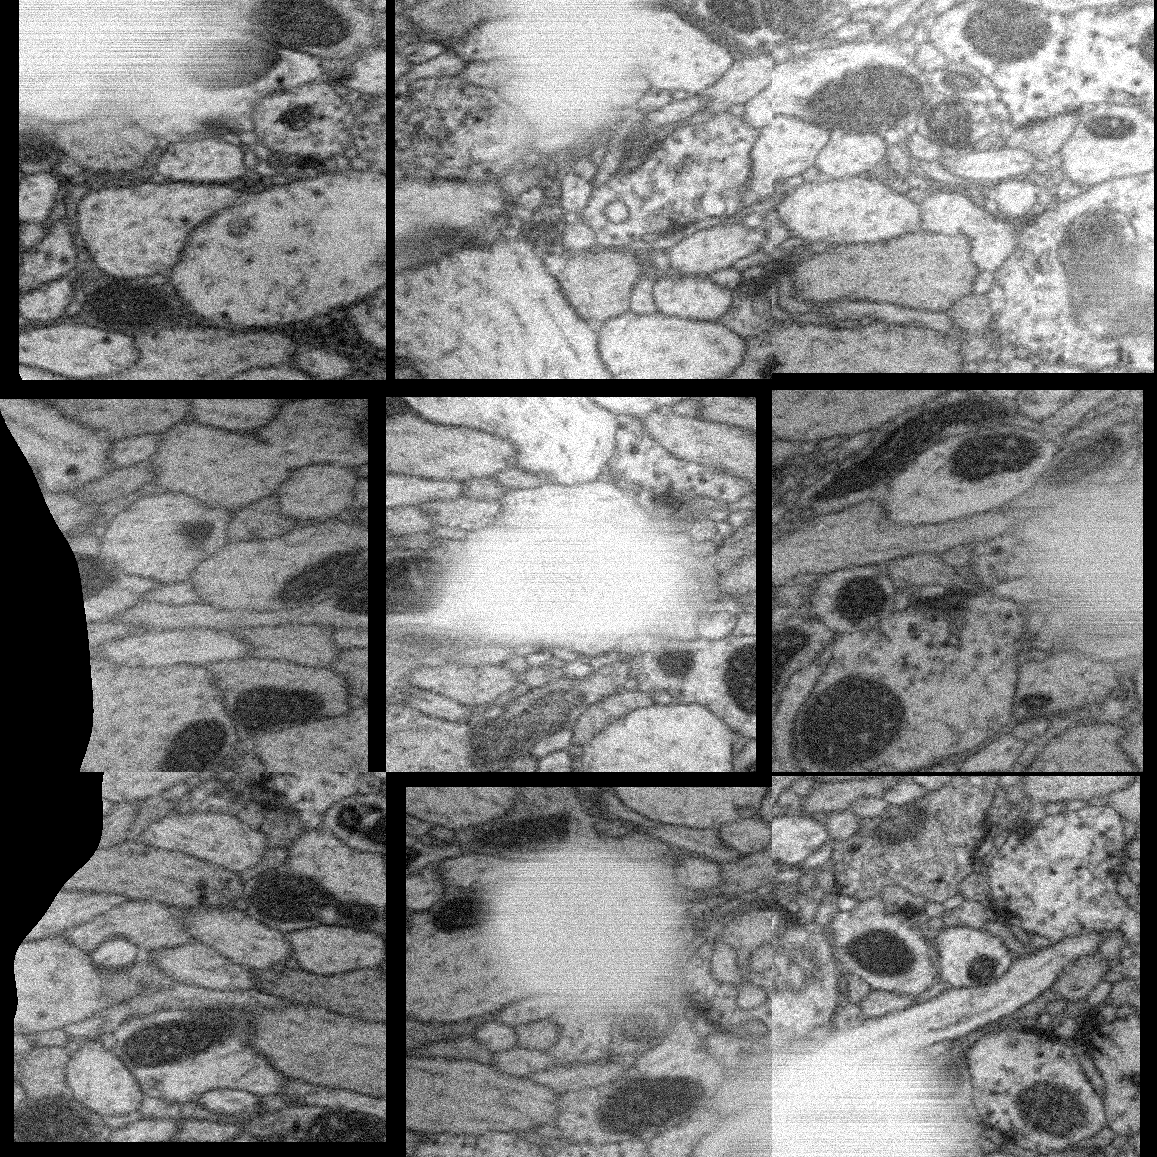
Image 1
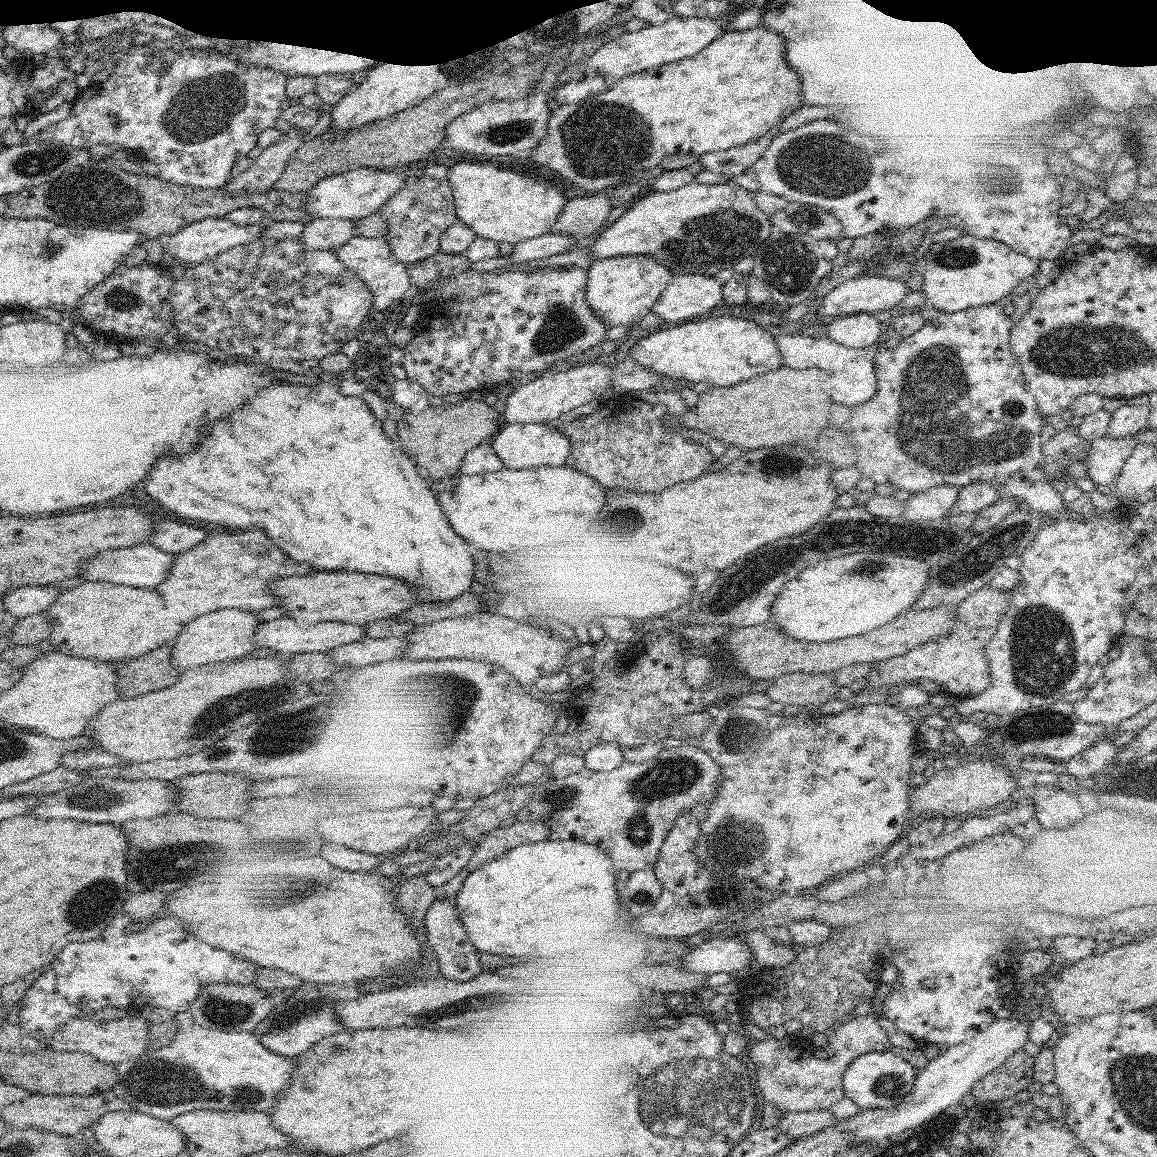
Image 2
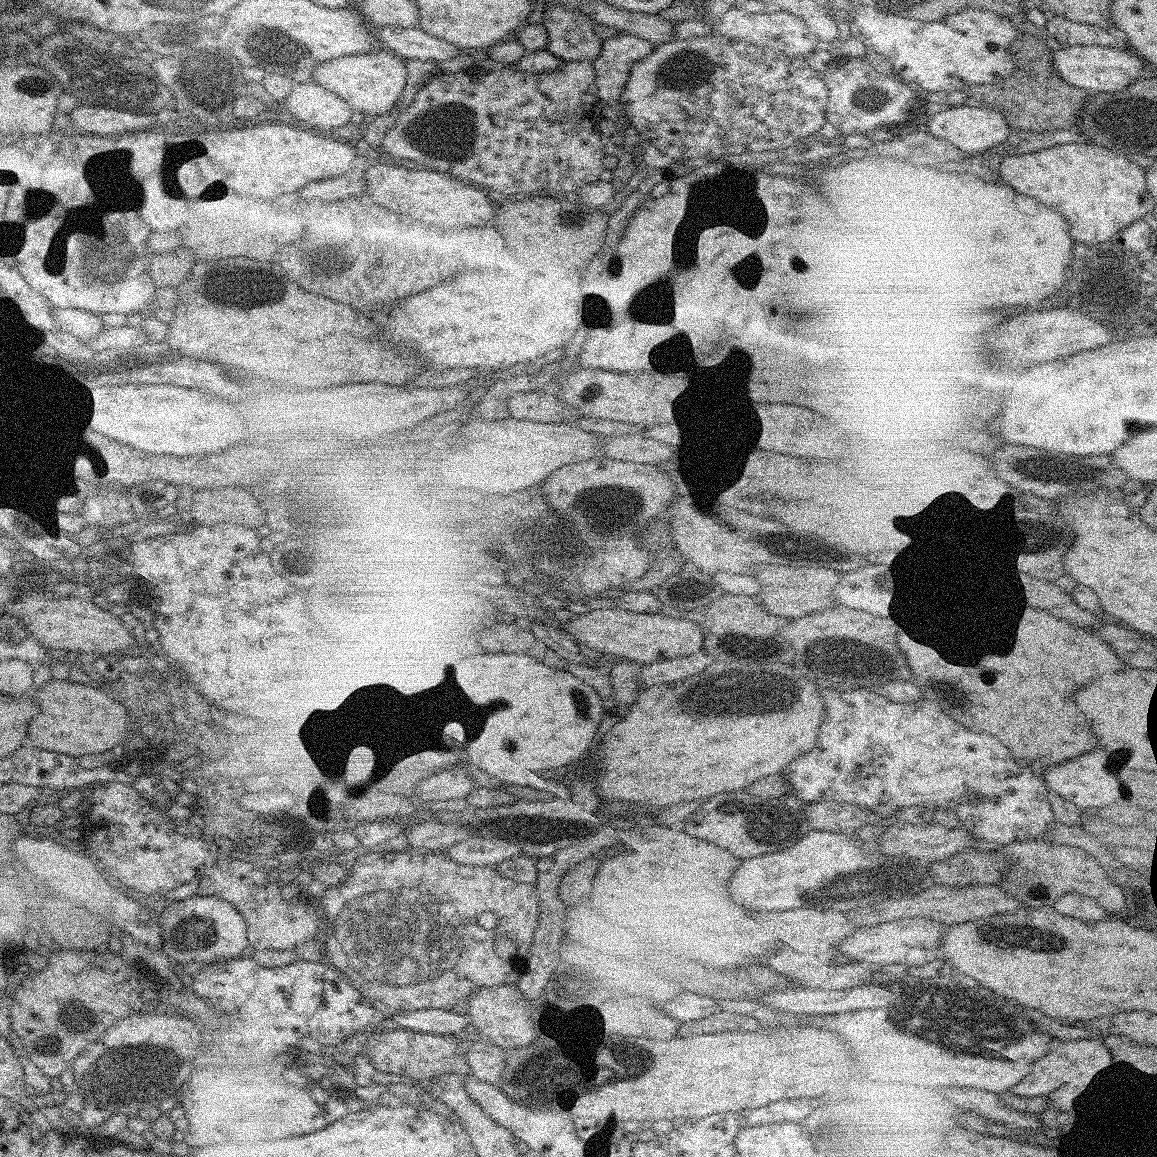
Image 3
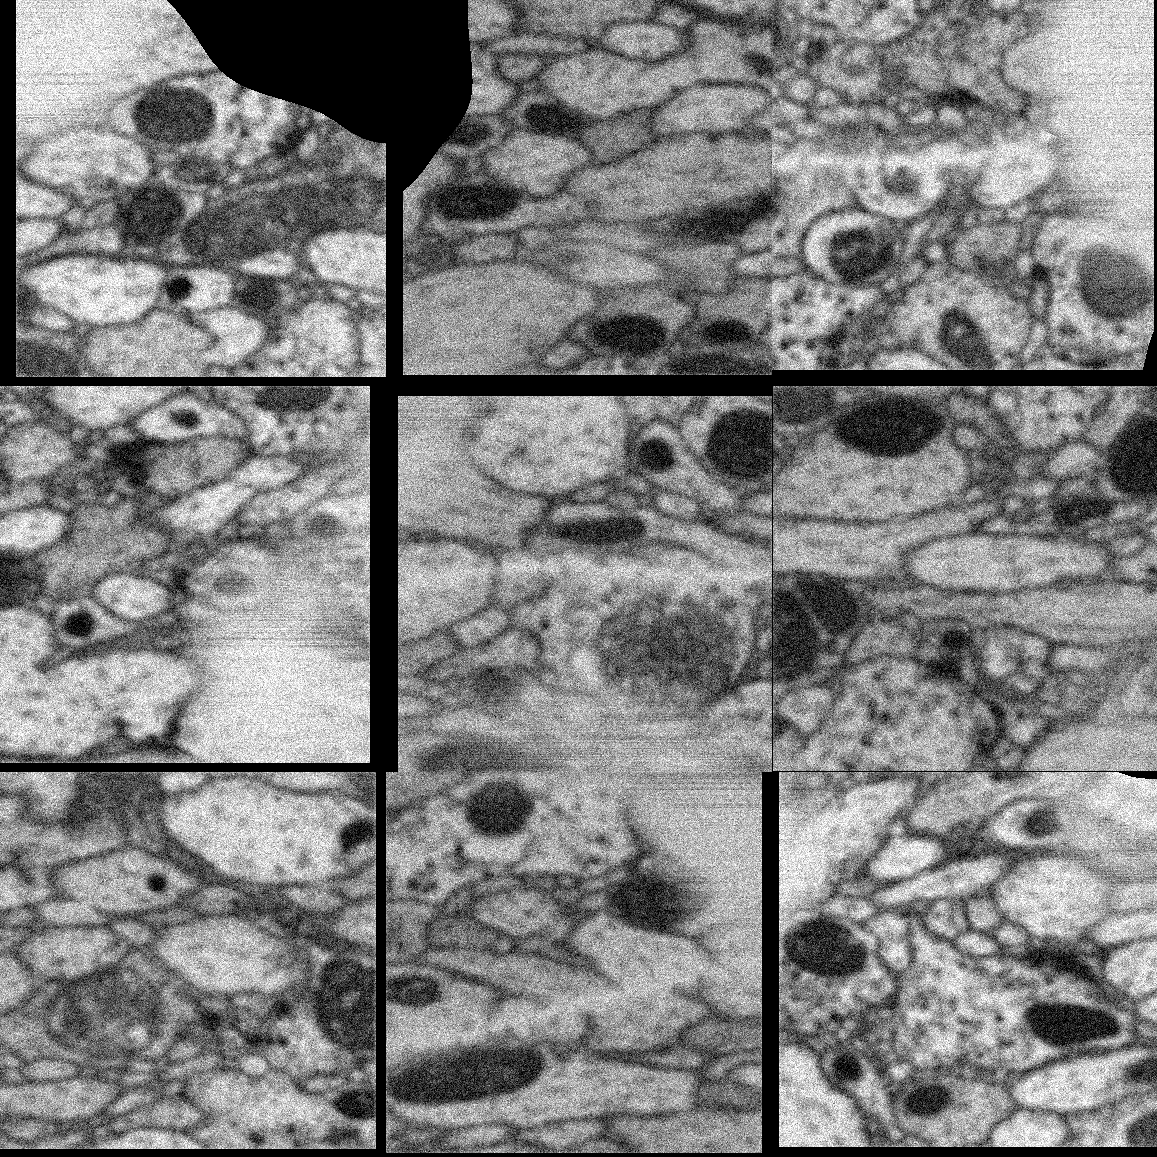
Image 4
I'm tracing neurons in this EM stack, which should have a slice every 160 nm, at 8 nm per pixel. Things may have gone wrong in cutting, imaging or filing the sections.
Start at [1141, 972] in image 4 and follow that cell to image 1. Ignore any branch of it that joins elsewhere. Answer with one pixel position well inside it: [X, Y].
[777, 148]

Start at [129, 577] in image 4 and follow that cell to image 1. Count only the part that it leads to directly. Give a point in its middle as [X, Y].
[209, 161]

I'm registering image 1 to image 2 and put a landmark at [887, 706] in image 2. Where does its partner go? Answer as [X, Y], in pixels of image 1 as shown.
[1021, 586]

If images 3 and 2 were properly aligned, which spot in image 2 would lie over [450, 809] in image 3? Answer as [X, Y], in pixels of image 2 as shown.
[641, 972]

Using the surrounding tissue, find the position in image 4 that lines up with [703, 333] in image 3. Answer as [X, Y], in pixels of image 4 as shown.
[8, 823]

